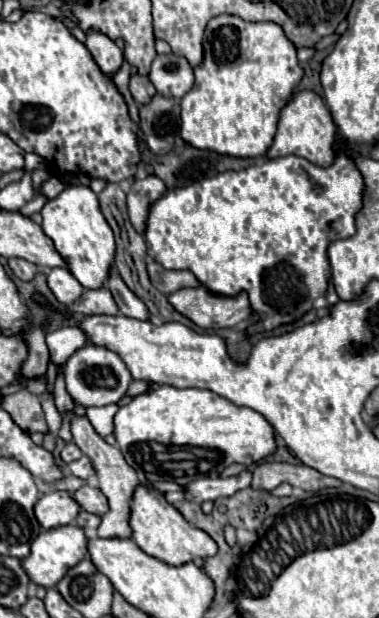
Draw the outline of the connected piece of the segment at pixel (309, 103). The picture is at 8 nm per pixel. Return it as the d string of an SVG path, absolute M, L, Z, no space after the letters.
M302 91L302 93L294 95L282 109L278 133L274 137L272 147L268 149L268 157L276 159L276 157L284 157L284 155L298 155L318 167L328 167L334 163L334 157L336 157L336 151L334 151L336 133L338 133L338 127L326 107L326 103L322 101L322 97L316 95L314 91Z

